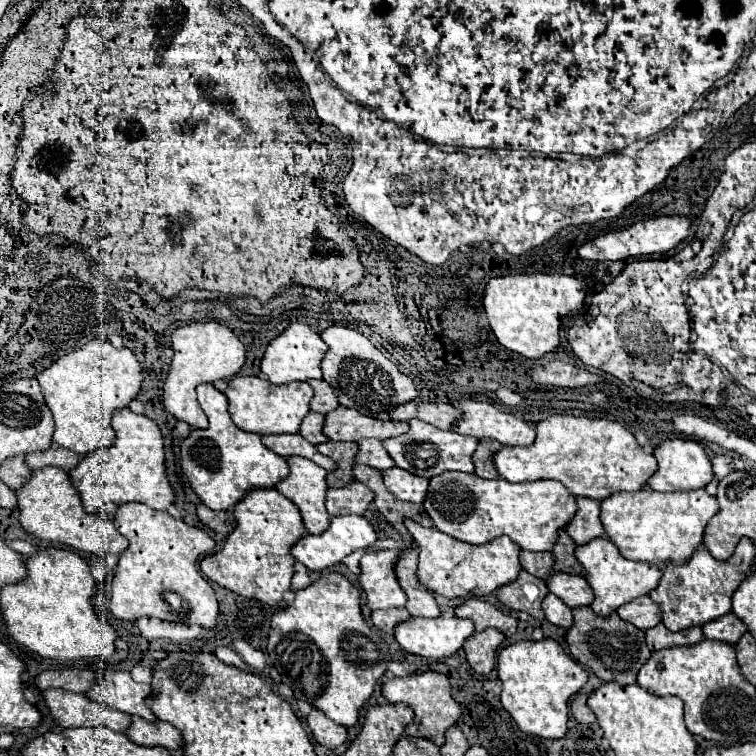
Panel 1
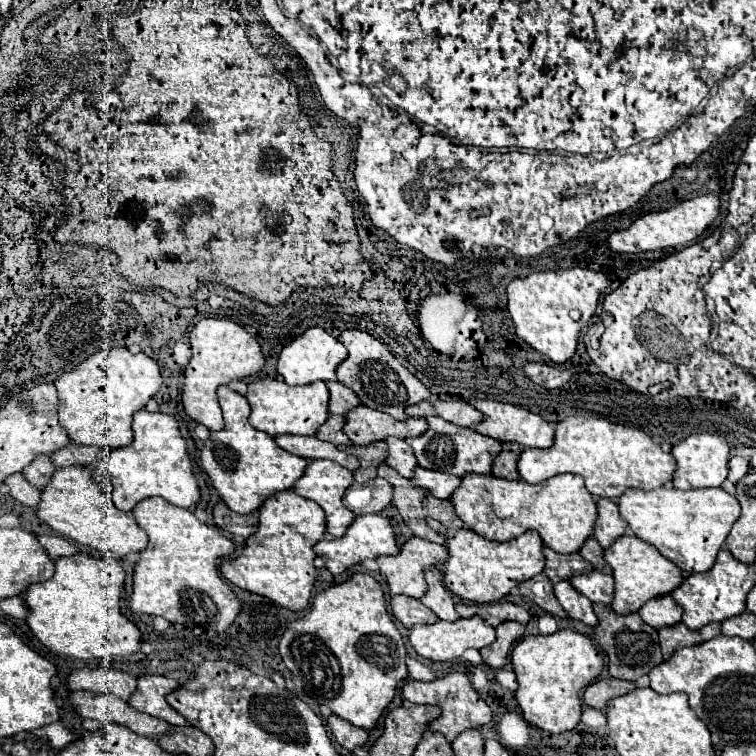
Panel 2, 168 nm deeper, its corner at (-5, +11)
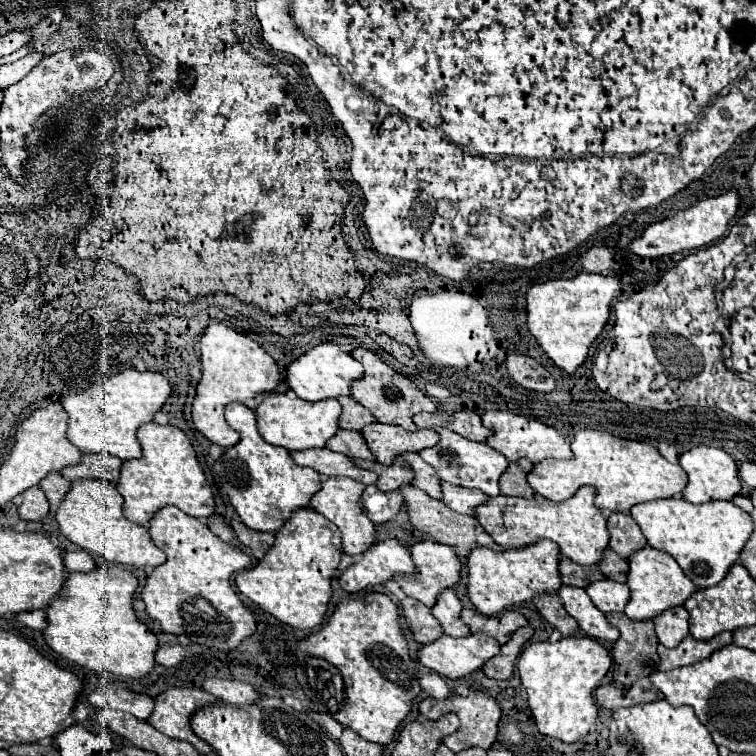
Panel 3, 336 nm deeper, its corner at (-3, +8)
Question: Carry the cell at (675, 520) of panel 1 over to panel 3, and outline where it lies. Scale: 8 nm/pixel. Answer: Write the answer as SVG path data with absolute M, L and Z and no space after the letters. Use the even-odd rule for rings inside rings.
M657 499L633 507L631 517L641 527L647 543L659 551L669 553L683 573L699 587L707 589L725 579L727 571L739 561L739 555L753 533L753 519L749 513L733 503L705 503L691 505L681 499Z

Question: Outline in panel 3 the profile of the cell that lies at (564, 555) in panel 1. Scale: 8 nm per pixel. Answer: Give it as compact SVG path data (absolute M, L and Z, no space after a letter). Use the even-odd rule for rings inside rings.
M607 549L605 551L605 559L599 565L599 569L603 571L605 577L609 577L613 581L619 581L619 583L625 583L627 581L627 573L629 573L629 561L625 561L623 557L617 557L615 551Z

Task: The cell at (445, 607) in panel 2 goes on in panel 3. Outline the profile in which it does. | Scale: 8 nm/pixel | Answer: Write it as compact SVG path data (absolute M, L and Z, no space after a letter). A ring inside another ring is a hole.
M443 591L441 599L437 599L439 603L431 609L431 613L439 619L445 635L453 635L453 637L467 637L471 635L469 627L461 621L461 601L457 599L455 591Z

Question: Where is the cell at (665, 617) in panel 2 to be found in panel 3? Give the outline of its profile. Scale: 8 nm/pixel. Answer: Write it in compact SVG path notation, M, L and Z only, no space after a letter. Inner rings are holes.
M675 607L673 611L661 613L655 619L655 631L659 643L665 647L677 647L689 635L689 613L685 607Z

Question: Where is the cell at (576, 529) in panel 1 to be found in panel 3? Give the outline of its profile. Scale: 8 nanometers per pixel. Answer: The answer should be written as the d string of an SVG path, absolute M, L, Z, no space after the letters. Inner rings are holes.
M611 515L607 519L607 527L611 533L609 547L621 555L621 557L631 557L635 551L647 547L647 539L643 537L639 525L633 521L631 515Z

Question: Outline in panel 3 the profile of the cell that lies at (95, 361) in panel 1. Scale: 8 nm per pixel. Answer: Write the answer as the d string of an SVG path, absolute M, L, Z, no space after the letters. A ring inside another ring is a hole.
M127 369L123 373L117 373L93 385L93 389L65 397L61 401L63 409L69 415L67 437L83 453L109 453L123 461L139 459L141 445L137 439L137 429L143 423L153 421L153 415L161 411L169 395L171 395L171 385L161 373L151 373L151 371L141 373L137 369Z

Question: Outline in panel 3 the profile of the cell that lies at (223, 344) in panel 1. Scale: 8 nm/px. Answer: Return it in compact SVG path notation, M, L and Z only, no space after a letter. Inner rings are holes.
M217 321L211 323L201 337L201 365L203 379L197 385L197 395L193 401L193 423L211 443L229 449L239 443L239 433L225 421L225 405L245 403L259 393L273 393L279 387L281 373L275 359L269 357L253 339Z

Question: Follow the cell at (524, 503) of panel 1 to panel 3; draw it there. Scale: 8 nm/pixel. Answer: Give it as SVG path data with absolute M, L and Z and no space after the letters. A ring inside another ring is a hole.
M581 487L581 491L565 503L553 503L539 495L535 499L499 495L491 497L491 501L477 511L477 519L503 549L521 549L537 543L539 539L551 539L561 547L563 557L579 565L597 565L603 559L603 551L607 549L611 535L607 531L607 517L593 503L595 495L595 487Z

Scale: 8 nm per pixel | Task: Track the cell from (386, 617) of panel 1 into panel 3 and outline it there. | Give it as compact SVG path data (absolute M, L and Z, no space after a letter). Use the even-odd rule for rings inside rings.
M411 597L403 599L401 609L403 609L403 615L407 619L407 625L413 631L413 637L415 637L417 643L429 645L429 643L437 641L443 635L443 629L439 625L439 621L417 599L411 599Z

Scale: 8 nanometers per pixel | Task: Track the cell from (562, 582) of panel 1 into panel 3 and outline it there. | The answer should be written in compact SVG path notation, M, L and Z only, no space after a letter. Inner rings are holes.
M603 579L597 583L591 583L587 589L587 595L591 597L591 601L603 611L603 613L615 613L615 611L623 611L625 605L629 603L629 587L611 579Z

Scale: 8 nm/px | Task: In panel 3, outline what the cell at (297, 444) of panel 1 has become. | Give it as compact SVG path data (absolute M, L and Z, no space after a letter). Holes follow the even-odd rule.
M323 447L321 451L295 451L291 453L293 461L301 467L311 467L323 477L351 477L363 485L377 483L377 475L373 471L357 467L349 457L337 455Z

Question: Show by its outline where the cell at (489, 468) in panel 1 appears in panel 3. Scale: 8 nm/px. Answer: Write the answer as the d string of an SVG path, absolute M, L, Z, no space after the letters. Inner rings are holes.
M521 459L521 463L511 463L509 471L499 479L501 495L533 499L535 493L531 491L529 483L527 483L527 475L531 469L533 469L533 463L529 463L529 459Z

